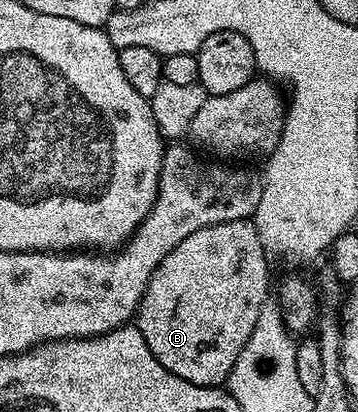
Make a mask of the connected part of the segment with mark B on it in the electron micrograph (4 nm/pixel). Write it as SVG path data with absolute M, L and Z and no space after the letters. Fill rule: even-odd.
M252 219L218 223L186 235L156 265L134 318L154 359L186 383L223 386L262 307L269 304L268 261Z

